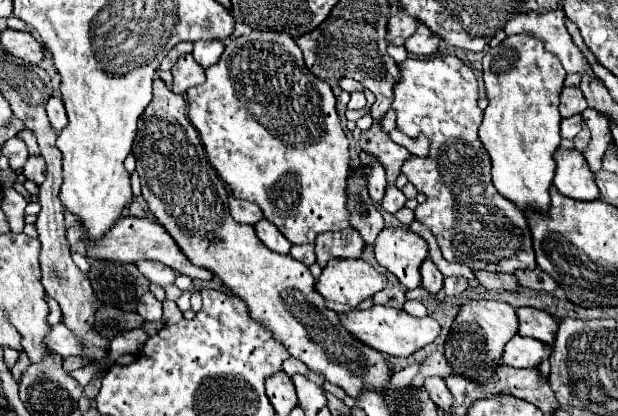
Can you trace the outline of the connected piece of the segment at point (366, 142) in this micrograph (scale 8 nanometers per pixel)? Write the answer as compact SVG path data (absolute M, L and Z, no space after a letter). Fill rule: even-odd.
M377 121L373 123L373 127L369 131L363 131L359 137L359 145L363 147L363 151L377 155L377 159L381 161L381 165L387 171L387 183L393 185L397 175L401 173L401 165L405 159L409 159L409 151L397 143L393 143L389 139L387 133L383 133L377 125Z

